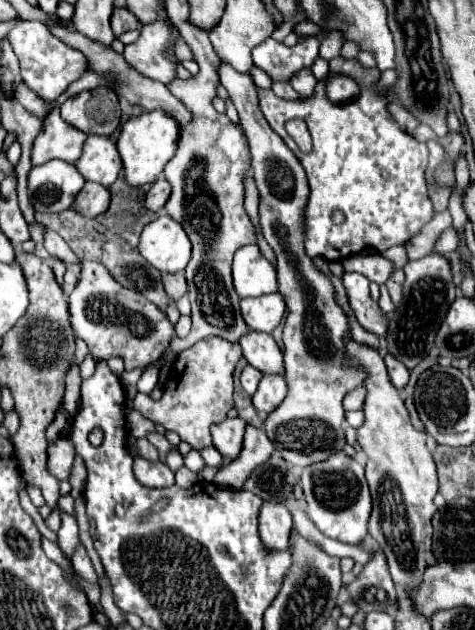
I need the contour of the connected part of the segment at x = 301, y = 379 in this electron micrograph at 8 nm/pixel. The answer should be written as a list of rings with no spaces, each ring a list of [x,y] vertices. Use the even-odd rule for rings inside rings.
[[[228,63],[220,65],[220,83],[226,87],[238,117],[240,117],[240,125],[248,137],[248,145],[250,145],[250,153],[252,153],[252,177],[254,183],[260,191],[260,229],[264,239],[268,241],[268,245],[274,249],[278,265],[278,293],[284,297],[286,307],[288,307],[288,317],[286,317],[286,325],[284,325],[284,365],[286,365],[286,385],[288,385],[288,395],[286,399],[280,403],[280,407],[276,407],[276,411],[272,411],[264,423],[266,435],[268,439],[274,443],[274,447],[280,451],[280,455],[284,459],[288,459],[288,463],[296,465],[296,467],[308,467],[312,463],[324,461],[330,455],[338,453],[346,439],[344,439],[344,431],[342,431],[342,423],[344,423],[344,407],[342,407],[342,399],[356,387],[364,385],[368,371],[358,363],[358,359],[350,359],[348,351],[346,351],[346,339],[352,339],[352,331],[350,331],[350,319],[348,313],[338,305],[336,301],[336,289],[330,281],[328,275],[324,275],[312,261],[312,257],[306,255],[304,249],[304,213],[306,213],[306,205],[308,205],[308,195],[310,195],[310,187],[306,181],[306,173],[304,167],[300,165],[300,161],[296,159],[296,155],[286,147],[286,143],[280,139],[280,135],[276,135],[270,127],[268,121],[264,119],[260,107],[258,107],[258,99],[256,99],[256,85],[252,81],[252,77],[248,73],[240,73],[234,67],[228,67]]]

